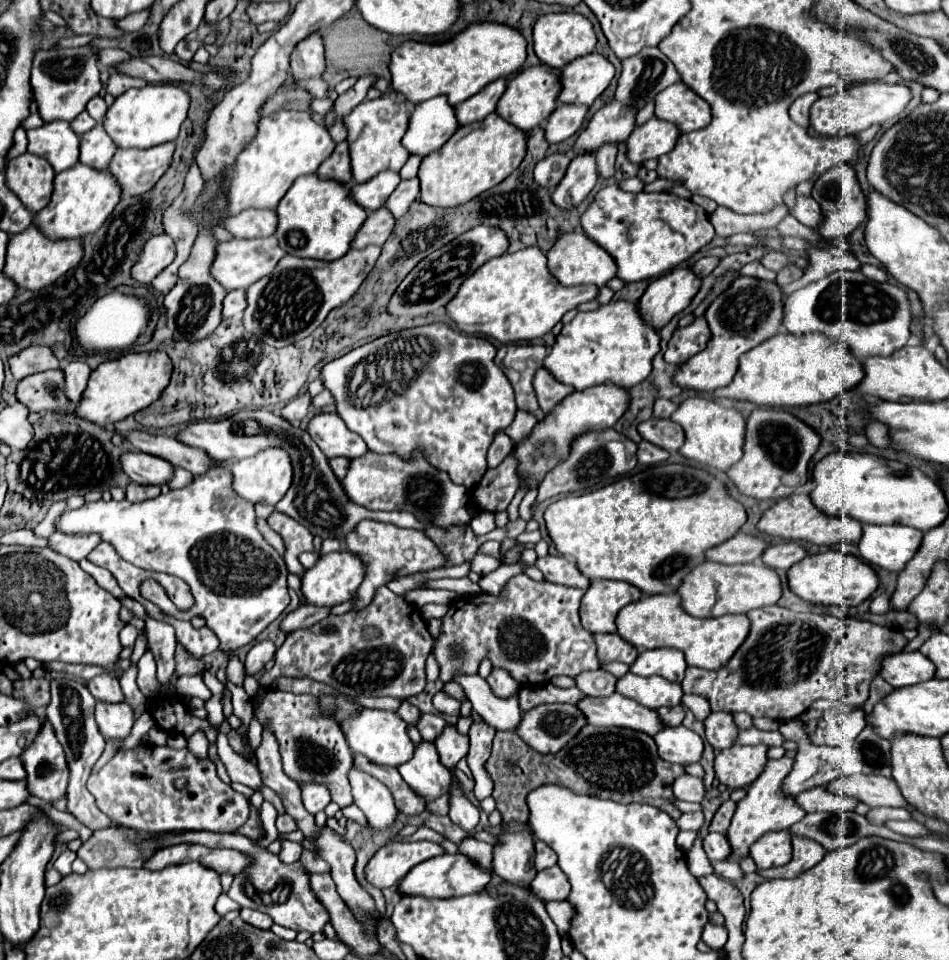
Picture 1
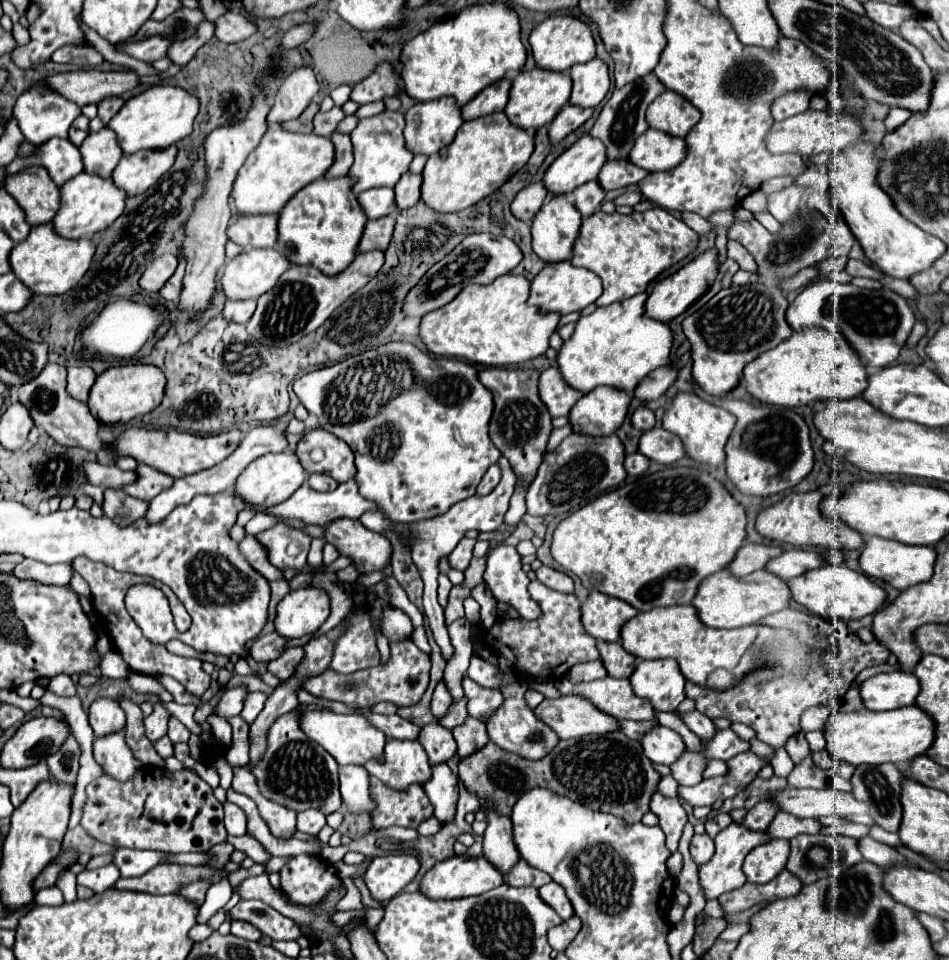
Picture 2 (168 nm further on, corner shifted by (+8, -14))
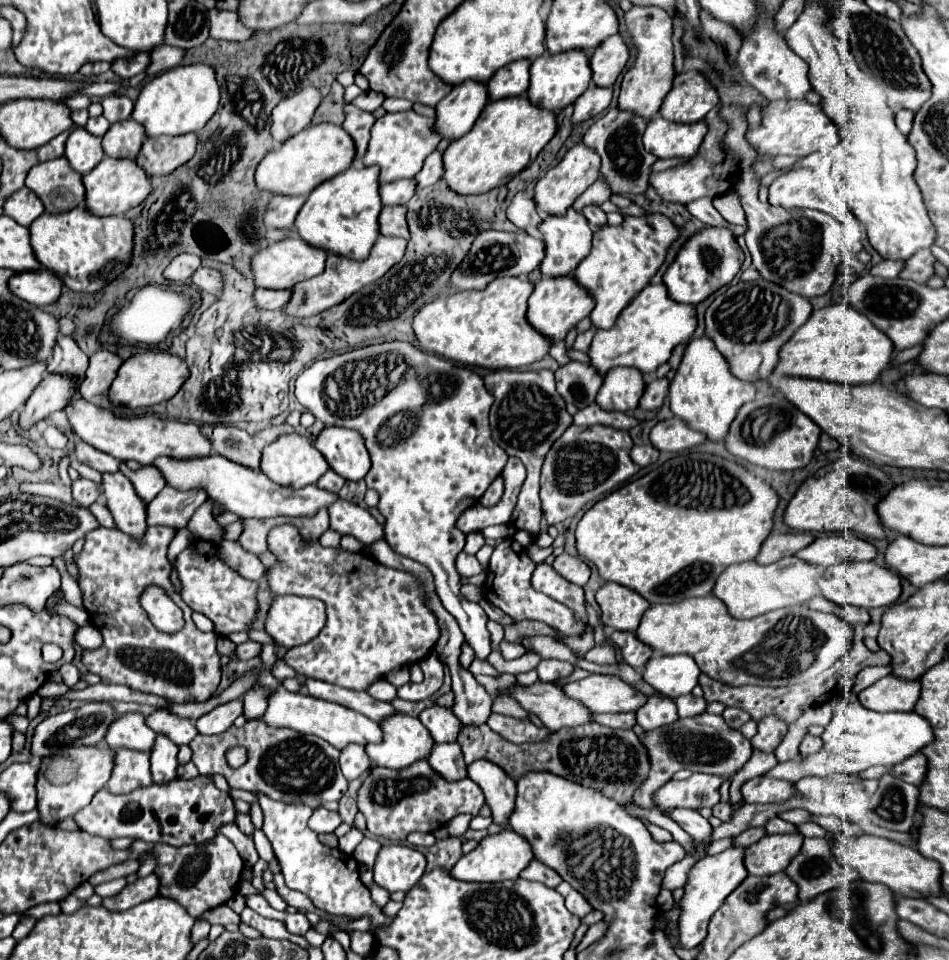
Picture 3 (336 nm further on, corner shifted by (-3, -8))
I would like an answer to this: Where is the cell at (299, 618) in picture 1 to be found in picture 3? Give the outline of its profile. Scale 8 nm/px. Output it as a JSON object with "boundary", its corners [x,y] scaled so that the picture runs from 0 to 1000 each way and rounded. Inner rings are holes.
{"boundary":[[[261,667],[261,669],[257,669],[257,671],[251,673],[251,685],[253,688],[270,685],[270,683],[274,683],[274,679],[276,679],[276,671],[268,669],[268,667]]]}

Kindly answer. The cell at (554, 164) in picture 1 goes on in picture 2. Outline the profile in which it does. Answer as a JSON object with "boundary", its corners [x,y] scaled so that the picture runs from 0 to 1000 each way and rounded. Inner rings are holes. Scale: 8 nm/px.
{"boundary":[[[570,190],[566,192],[557,192],[553,194],[545,204],[543,208],[538,210],[538,223],[545,227],[545,229],[551,229],[551,231],[560,231],[564,227],[564,223],[568,221],[568,217],[572,215],[576,202],[570,194]]]}

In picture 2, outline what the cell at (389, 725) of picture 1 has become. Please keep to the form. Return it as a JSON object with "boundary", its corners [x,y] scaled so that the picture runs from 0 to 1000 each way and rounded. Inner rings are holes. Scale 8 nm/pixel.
{"boundary":[[[313,738],[315,742],[315,758],[321,763],[323,769],[330,769],[336,777],[340,777],[359,798],[364,796],[385,796],[389,790],[401,790],[404,779],[406,779],[406,765],[397,760],[395,756],[389,756],[385,748],[374,746],[374,744],[355,744],[349,740],[319,740]]]}

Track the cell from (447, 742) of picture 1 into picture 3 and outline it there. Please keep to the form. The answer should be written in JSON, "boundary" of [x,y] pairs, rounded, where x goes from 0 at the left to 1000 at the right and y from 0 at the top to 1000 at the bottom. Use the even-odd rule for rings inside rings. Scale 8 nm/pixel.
{"boundary":[[[457,735],[457,738],[449,738],[443,746],[443,752],[451,758],[451,763],[455,765],[455,769],[462,775],[470,775],[470,773],[481,773],[481,765],[485,765],[485,750],[481,750],[478,742],[466,735]]]}

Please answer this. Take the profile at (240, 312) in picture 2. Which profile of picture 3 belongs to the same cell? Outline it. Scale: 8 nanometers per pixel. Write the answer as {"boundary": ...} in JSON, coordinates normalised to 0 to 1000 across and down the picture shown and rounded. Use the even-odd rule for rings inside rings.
{"boundary":[[[270,302],[268,315],[276,323],[293,323],[297,321],[306,310],[306,302]]]}

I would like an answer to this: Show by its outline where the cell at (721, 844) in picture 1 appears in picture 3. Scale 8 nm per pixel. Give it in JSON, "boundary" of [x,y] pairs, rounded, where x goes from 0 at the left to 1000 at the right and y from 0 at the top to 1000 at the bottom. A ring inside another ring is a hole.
{"boundary":[[[712,842],[706,846],[706,852],[710,856],[714,856],[736,879],[748,877],[750,873],[750,860],[746,856],[746,852],[742,852],[736,844],[727,844],[727,842]]]}

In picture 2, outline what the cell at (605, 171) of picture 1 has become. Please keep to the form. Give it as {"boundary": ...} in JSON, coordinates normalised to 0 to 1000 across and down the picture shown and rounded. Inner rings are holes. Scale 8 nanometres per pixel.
{"boundary":[[[629,188],[612,194],[612,198],[604,200],[604,213],[610,219],[612,227],[619,227],[623,223],[627,223],[631,219],[631,213],[635,210],[638,200],[633,198],[633,194],[629,194]]]}

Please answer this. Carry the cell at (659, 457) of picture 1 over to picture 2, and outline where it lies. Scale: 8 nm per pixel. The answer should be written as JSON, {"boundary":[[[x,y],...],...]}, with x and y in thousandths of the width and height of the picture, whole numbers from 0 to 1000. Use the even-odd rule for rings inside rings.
{"boundary":[[[673,471],[661,473],[656,485],[659,485],[659,490],[661,490],[663,496],[675,496],[675,494],[680,494],[682,488],[684,488],[684,477],[680,477],[680,475],[673,473]]]}

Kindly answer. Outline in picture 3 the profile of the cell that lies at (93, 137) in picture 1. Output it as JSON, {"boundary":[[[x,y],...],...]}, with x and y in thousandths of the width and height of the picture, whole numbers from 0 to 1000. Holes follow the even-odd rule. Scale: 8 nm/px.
{"boundary":[[[135,123],[114,133],[114,138],[107,142],[107,154],[110,160],[116,165],[141,167],[152,144],[152,133]]]}

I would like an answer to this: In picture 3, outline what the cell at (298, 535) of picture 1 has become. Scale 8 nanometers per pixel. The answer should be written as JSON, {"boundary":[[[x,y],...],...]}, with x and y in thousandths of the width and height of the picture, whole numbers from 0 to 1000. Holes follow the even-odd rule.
{"boundary":[[[236,563],[230,569],[232,569],[232,579],[244,592],[249,592],[257,602],[263,602],[263,604],[276,604],[278,602],[278,596],[282,592],[274,585],[274,581],[270,577],[261,575],[259,571],[253,571],[253,567],[242,565],[242,563]]]}

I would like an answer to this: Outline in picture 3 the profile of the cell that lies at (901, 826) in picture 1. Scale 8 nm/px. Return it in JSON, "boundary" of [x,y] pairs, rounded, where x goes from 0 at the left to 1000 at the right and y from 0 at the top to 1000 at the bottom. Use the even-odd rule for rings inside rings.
{"boundary":[[[849,856],[849,858],[843,858],[841,860],[841,865],[843,865],[843,869],[847,869],[847,871],[866,871],[866,873],[875,873],[877,869],[870,865],[870,863],[866,863],[864,858],[860,858],[860,856]]]}

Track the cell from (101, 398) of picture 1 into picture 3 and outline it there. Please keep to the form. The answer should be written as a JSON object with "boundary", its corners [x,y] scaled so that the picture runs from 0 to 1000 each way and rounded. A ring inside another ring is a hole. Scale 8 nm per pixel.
{"boundary":[[[152,367],[152,369],[141,369],[135,375],[129,377],[129,381],[124,383],[122,396],[118,398],[116,406],[114,406],[114,417],[122,423],[135,423],[135,425],[156,425],[156,423],[164,423],[169,419],[179,417],[190,402],[194,400],[194,396],[198,394],[198,383],[194,379],[194,375],[175,369],[175,367]]]}

